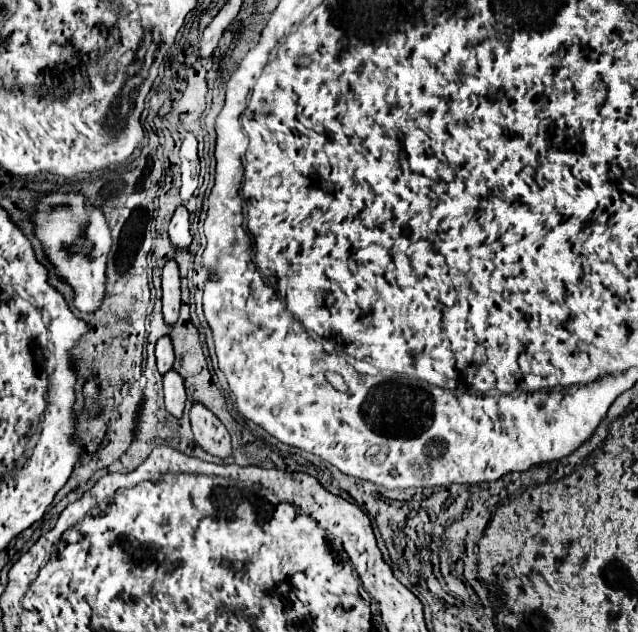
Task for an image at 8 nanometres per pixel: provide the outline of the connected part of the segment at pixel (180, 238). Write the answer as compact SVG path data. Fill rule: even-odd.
M179 206L169 222L169 240L175 250L187 250L191 246L191 234L189 234L189 212L185 206Z

